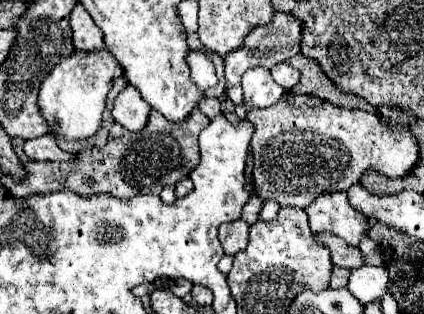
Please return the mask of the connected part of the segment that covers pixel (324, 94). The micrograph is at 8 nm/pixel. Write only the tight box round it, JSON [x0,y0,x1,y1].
[286,54,376,112]

